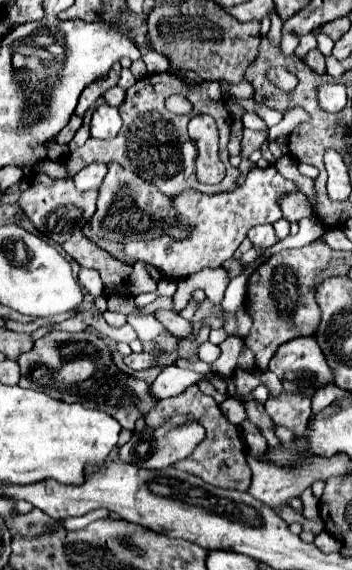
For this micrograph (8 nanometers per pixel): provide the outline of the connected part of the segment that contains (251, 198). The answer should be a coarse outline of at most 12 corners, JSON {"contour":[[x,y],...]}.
{"contour":[[275,165],[242,186],[172,198],[186,238],[130,242],[168,280],[222,266],[246,232],[282,218],[296,190]]}

